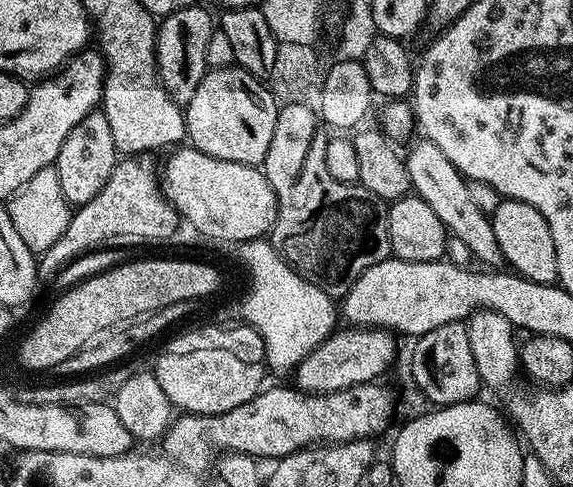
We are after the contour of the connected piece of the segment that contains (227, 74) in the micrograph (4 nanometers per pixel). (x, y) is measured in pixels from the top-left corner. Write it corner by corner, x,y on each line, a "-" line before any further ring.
237,65
208,70
184,110
184,123
188,126
187,141
195,149
218,160
259,167
274,136
278,109
278,101
264,85
261,79

